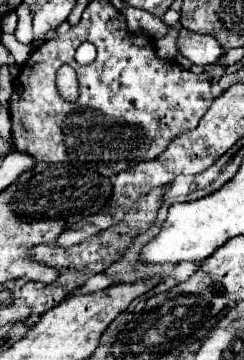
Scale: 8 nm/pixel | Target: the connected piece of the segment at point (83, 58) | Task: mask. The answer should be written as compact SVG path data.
M84 42L77 48L75 60L81 65L88 65L95 60L96 55L96 47L90 42Z

